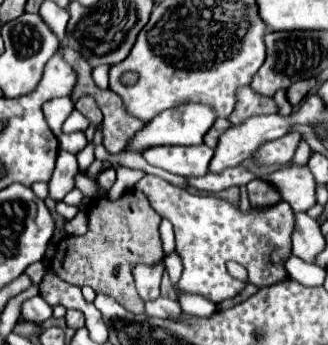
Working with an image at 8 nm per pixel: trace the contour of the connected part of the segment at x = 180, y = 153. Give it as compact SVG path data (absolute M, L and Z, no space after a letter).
M170 145L170 147L156 147L156 149L148 149L144 151L144 159L150 165L162 167L174 175L182 175L182 177L200 177L208 171L208 163L212 159L214 151L210 147L202 145L188 145L188 147L178 147L178 145Z

